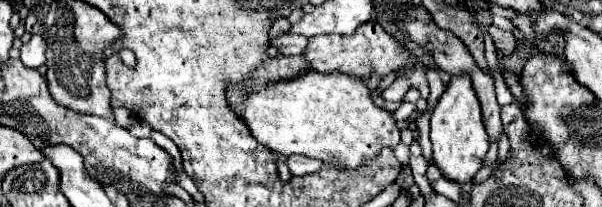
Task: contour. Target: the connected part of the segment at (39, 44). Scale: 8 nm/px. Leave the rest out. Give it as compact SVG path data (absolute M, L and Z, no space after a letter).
M32 35L32 39L26 45L22 45L22 49L20 49L20 61L26 67L42 67L44 51L46 51L44 39L40 35Z

